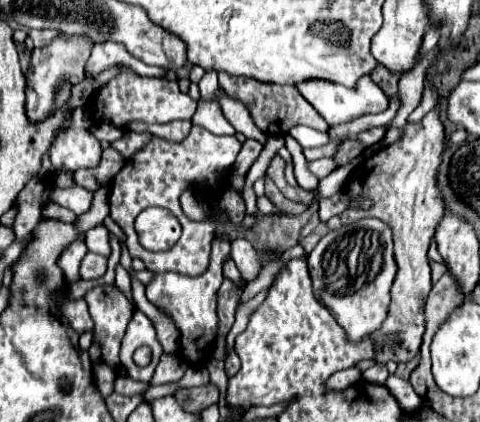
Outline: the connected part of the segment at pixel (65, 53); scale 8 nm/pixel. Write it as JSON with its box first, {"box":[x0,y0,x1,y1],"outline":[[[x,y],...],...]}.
{"box":[25,35,93,123],"outline":[[[61,35],[51,45],[41,47],[41,49],[33,49],[31,59],[29,59],[27,79],[25,79],[27,81],[27,85],[25,85],[25,95],[27,95],[25,111],[29,115],[29,121],[39,123],[39,121],[45,121],[51,115],[55,95],[57,95],[57,87],[61,83],[77,85],[77,83],[81,83],[81,79],[85,79],[85,63],[89,59],[91,47],[93,47],[93,43],[89,39]]]}

